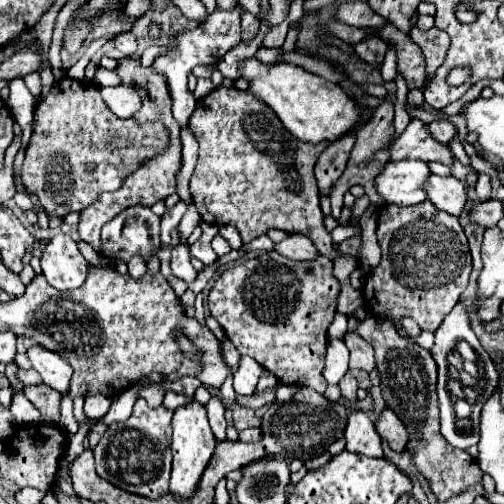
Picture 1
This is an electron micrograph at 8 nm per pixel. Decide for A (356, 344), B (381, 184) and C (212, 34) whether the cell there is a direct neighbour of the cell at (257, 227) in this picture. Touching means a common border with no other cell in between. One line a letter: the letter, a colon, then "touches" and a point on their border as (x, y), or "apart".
A: apart
B: apart
C: touches (192, 113)

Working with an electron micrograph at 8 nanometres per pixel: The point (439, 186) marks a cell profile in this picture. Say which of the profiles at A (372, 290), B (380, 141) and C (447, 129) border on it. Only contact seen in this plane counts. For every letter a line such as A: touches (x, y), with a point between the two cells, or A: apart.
A: touches (441, 210)
B: apart
C: apart

